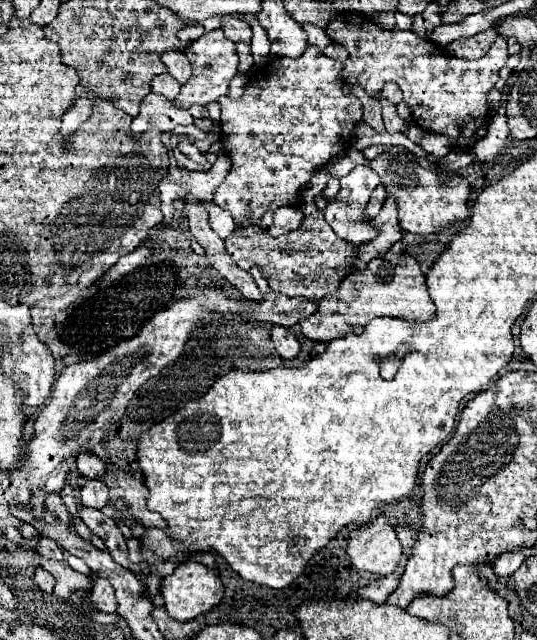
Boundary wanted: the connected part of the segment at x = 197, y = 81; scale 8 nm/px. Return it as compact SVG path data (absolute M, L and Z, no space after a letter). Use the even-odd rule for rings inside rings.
M219 30L203 34L199 40L191 42L185 48L185 54L193 66L193 76L187 84L181 86L181 92L175 100L177 106L189 108L191 104L209 104L217 100L219 96L225 96L229 92L229 82L237 74L237 64L239 64L239 54L235 50L235 42L227 40L225 34Z

